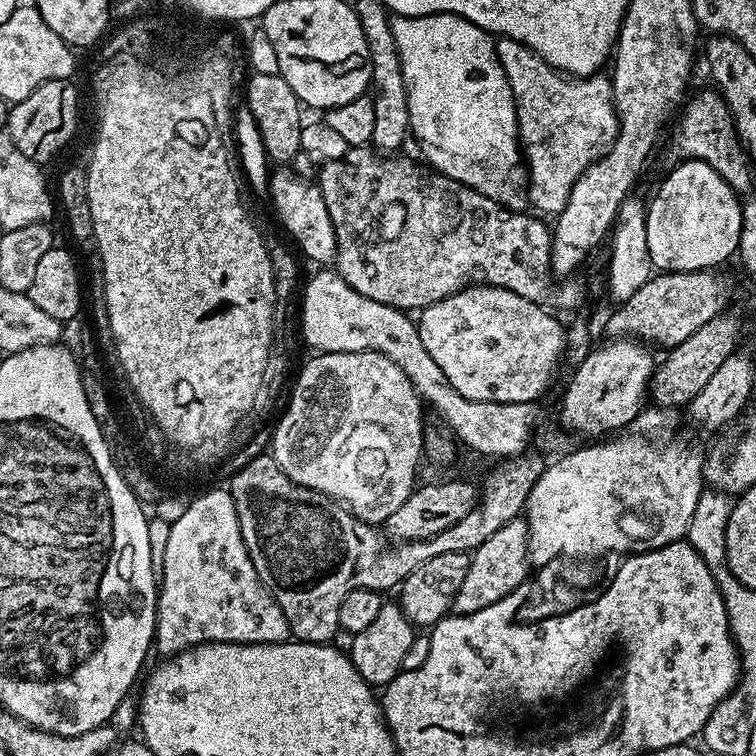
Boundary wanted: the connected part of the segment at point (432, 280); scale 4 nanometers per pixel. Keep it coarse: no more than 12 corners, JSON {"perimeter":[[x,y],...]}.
{"perimeter":[[404,154],[319,165],[334,271],[392,308],[552,285],[552,233]]}

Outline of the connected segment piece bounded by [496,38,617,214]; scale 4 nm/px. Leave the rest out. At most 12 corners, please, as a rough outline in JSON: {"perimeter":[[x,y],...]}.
{"perimeter":[[497,39],[527,199],[559,214],[616,137],[611,79]]}

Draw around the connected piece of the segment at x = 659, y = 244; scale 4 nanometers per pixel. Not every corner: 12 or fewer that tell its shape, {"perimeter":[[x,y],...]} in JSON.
{"perimeter":[[680,162],[646,204],[653,269],[737,255],[742,200]]}

